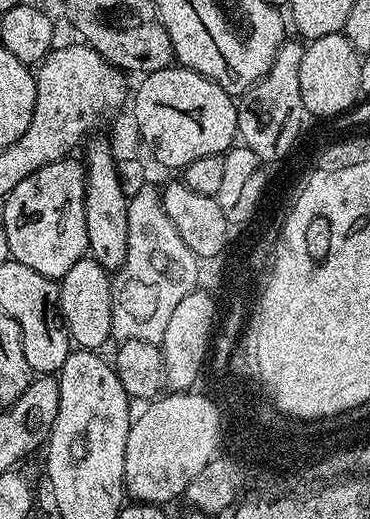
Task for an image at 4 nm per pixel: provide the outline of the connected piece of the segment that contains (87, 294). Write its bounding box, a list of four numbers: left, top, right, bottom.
[57,258,112,349]

